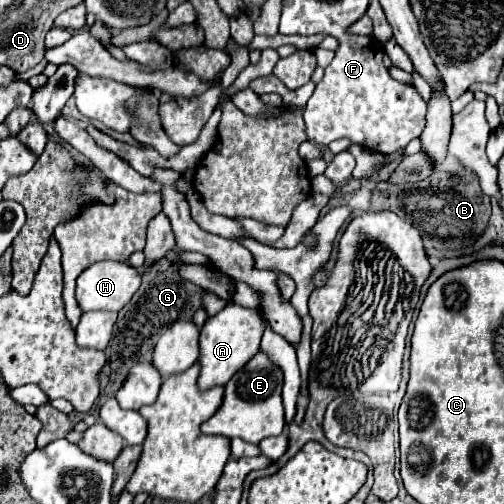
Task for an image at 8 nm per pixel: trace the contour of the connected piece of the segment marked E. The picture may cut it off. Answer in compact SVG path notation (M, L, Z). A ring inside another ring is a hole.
M255 354L253 362L237 374L237 378L229 380L225 386L225 396L221 408L201 424L203 434L217 434L225 438L241 438L245 442L257 444L261 438L279 436L285 428L283 402L281 402L281 370L271 366L265 354Z

